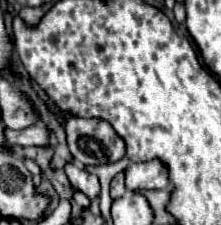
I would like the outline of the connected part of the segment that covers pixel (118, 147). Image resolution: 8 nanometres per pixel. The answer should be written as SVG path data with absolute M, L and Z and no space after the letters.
M71 117L65 125L67 145L73 153L73 159L83 165L103 165L119 161L125 155L125 141L113 131L111 123L97 117Z

